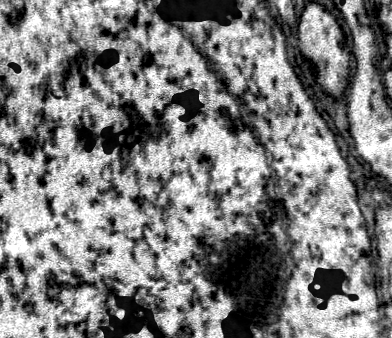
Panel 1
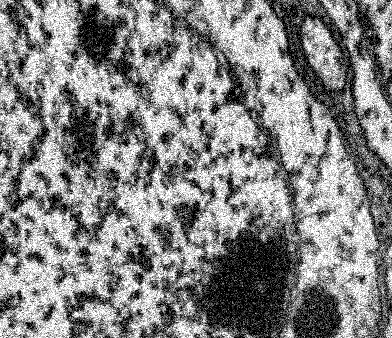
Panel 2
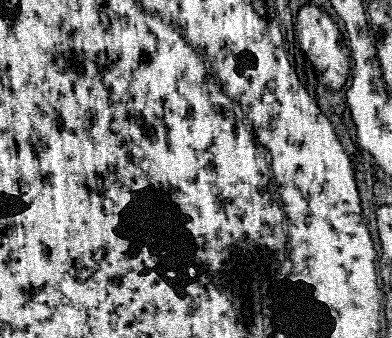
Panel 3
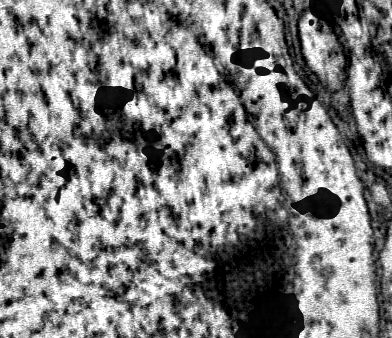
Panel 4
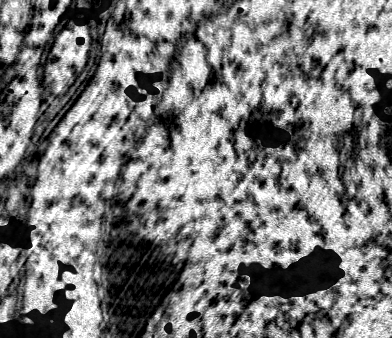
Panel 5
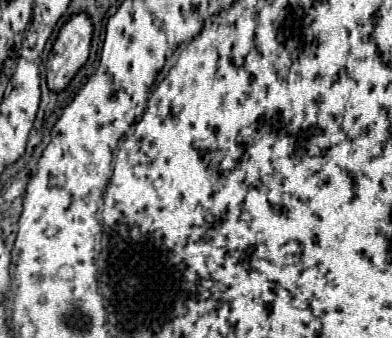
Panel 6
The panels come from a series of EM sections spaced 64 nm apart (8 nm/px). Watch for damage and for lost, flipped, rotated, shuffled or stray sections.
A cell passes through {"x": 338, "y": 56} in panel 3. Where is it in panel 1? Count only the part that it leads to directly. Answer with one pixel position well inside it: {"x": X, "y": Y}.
{"x": 320, "y": 40}

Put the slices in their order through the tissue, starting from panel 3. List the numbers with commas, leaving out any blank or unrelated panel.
3, 1, 5, 4, 6, 2

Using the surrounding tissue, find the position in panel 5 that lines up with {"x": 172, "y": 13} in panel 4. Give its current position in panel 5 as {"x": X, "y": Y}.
{"x": 208, "y": 11}

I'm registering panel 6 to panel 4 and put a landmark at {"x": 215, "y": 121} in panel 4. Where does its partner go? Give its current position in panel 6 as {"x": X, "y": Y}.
{"x": 176, "y": 121}

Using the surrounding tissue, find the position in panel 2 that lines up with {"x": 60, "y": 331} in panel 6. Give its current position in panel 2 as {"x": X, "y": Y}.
{"x": 331, "y": 331}

